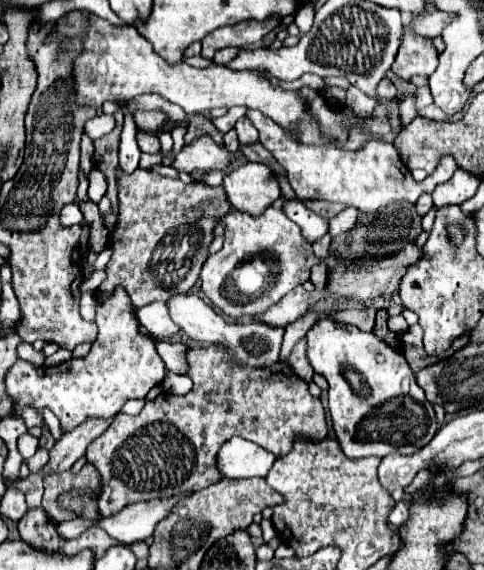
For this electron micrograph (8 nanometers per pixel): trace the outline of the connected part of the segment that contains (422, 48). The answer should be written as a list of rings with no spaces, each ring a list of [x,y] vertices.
[[[405,32],[391,70],[403,80],[409,80],[415,74],[429,76],[433,74],[435,68],[437,68],[437,50],[433,42],[413,32]]]

